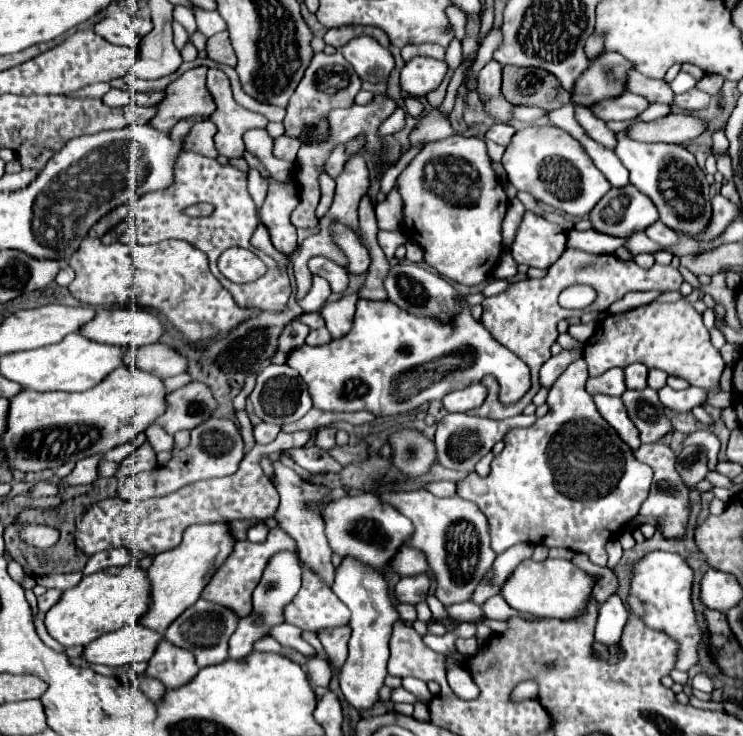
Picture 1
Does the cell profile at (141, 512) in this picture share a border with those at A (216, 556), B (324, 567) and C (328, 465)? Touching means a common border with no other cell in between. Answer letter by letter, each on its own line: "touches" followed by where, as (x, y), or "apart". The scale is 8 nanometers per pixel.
A: touches (185, 530)
B: touches (278, 495)
C: touches (295, 446)

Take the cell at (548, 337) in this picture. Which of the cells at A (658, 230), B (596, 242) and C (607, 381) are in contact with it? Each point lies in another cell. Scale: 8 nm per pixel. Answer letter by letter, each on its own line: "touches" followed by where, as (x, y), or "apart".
A: apart
B: touches (589, 251)
C: apart

